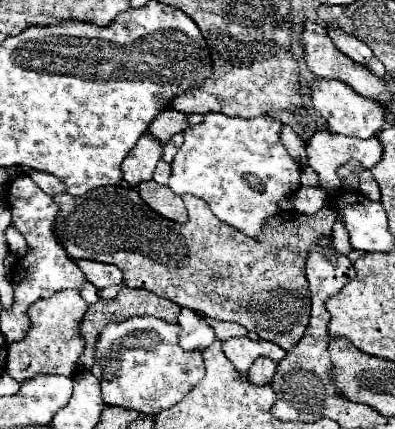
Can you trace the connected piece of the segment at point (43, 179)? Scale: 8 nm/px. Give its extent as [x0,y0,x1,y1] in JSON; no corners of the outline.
[28,171,64,195]

